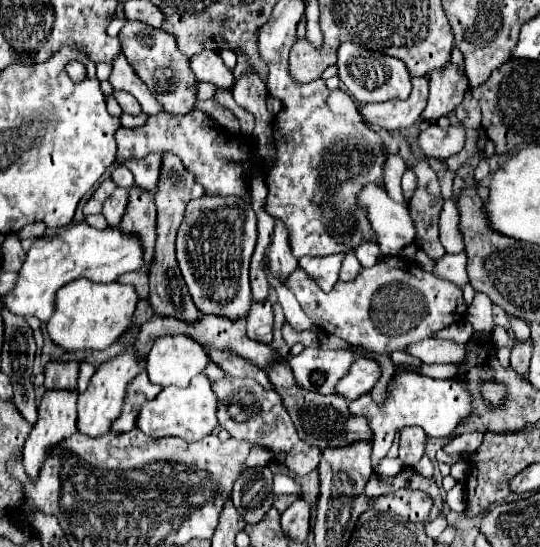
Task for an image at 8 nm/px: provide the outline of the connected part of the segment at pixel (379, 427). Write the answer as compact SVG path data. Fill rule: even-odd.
M399 373L387 385L387 397L383 403L375 403L371 395L361 395L355 401L349 401L349 411L355 415L365 415L369 419L369 427L375 433L373 441L373 469L387 455L393 437L399 429L417 425L429 437L447 437L459 423L463 423L471 413L471 397L467 393L465 383L457 379L431 379L415 373Z

